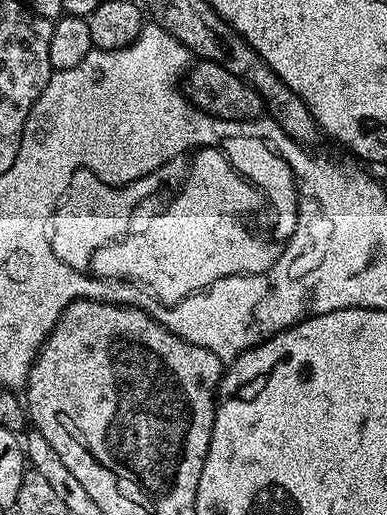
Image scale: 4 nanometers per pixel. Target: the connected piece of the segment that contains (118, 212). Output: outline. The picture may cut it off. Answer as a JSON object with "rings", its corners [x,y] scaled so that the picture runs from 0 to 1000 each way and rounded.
{"rings":[[[455,303],[437,318],[390,334],[382,342],[357,346],[318,361],[264,353],[227,326],[204,326],[181,346],[176,375],[165,379],[142,412],[134,414],[124,468],[171,517],[204,528],[235,522],[243,493],[264,478],[287,474],[292,466],[328,458],[341,435],[341,410],[370,392],[380,381],[393,381],[424,350],[473,351],[481,342],[481,311],[475,303]]]}

